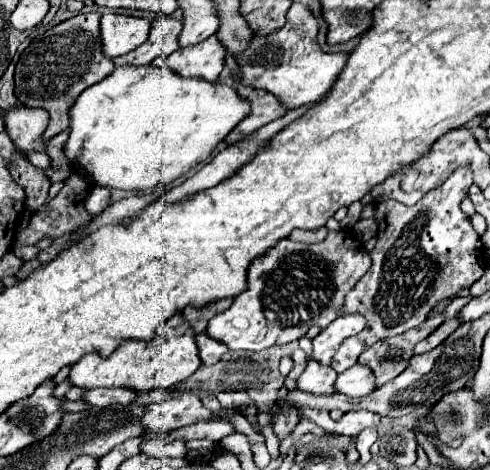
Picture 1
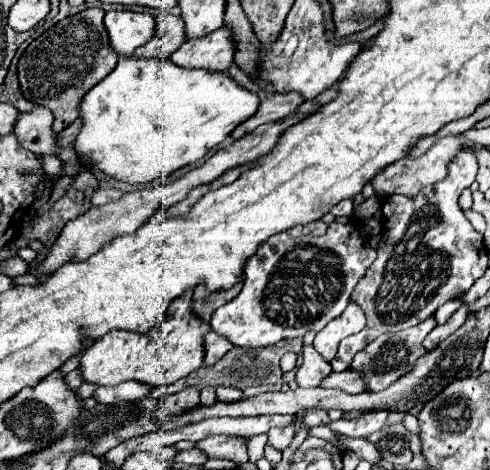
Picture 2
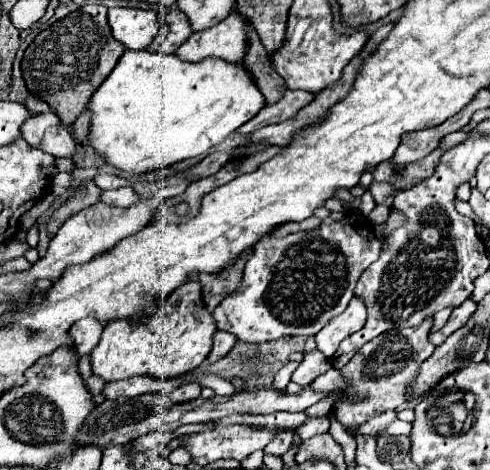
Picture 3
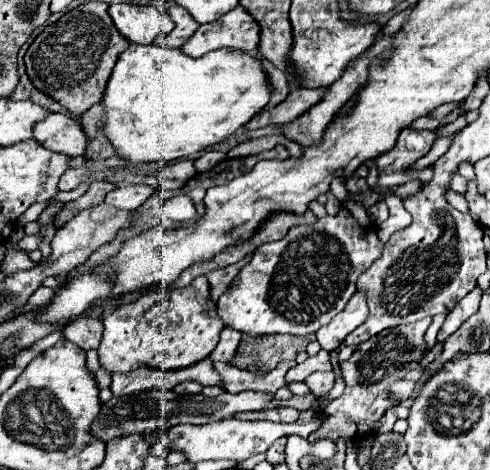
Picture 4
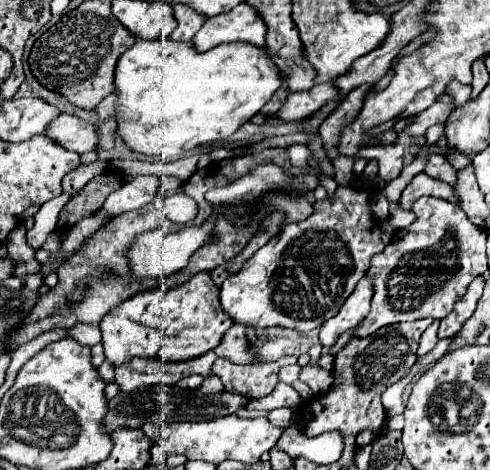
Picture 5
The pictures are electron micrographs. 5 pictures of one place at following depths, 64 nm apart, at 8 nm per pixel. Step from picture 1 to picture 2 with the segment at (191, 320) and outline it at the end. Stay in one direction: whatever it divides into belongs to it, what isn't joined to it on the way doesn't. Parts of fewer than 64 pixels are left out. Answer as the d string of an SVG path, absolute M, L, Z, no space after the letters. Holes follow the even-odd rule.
M238 282L236 286L232 286L232 290L220 290L220 292L208 292L204 286L198 286L194 290L194 300L192 300L192 312L204 320L210 322L210 316L214 314L216 308L220 308L222 304L234 300L234 296L238 294L238 290L242 288L242 282Z

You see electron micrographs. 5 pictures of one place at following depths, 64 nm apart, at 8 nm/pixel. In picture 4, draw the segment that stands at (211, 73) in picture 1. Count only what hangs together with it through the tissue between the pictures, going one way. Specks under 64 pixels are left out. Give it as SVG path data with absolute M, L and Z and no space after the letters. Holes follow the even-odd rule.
M236 6L232 12L220 16L220 20L200 26L182 46L182 52L192 58L200 58L220 48L252 54L260 46L258 40L260 28L256 20L252 20L252 16L242 6Z

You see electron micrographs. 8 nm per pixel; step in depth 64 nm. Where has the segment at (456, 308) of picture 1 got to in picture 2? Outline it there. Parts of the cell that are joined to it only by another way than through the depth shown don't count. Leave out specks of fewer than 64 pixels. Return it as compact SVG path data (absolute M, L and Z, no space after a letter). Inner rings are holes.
M458 300L458 302L446 302L446 304L442 304L438 310L436 310L436 320L438 320L438 324L444 324L454 312L456 312L456 308L460 308L464 302L462 300Z

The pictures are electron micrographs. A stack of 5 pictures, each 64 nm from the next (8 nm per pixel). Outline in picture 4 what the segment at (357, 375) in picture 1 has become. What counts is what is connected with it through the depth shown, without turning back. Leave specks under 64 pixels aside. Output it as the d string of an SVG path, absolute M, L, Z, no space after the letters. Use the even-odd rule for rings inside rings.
M330 370L330 372L314 372L312 376L308 376L306 386L310 388L310 392L312 392L316 398L322 398L322 396L326 396L326 394L332 390L334 380L336 380L334 370Z

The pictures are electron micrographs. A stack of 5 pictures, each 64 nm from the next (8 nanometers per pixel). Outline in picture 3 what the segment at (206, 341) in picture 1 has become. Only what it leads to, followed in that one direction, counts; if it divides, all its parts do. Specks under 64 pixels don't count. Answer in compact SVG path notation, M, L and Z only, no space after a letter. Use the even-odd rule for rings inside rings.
M216 332L212 336L212 350L206 358L206 362L216 362L220 360L220 356L226 356L226 352L232 350L232 346L236 344L236 340L232 340L232 336L228 336L228 332Z

